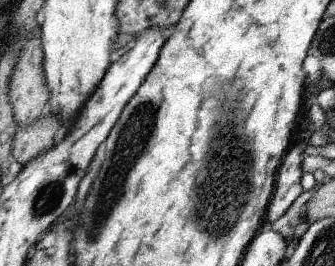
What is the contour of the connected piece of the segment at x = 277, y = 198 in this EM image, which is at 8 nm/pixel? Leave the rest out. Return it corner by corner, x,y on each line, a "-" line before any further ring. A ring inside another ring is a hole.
305,142
294,144
294,148
290,148
290,152
286,155
286,160
282,163
280,174
277,180
277,190
274,191
273,199
270,200
269,215
267,216
267,224
282,218
288,208
292,206
292,202
302,194
302,161
306,156
304,150

